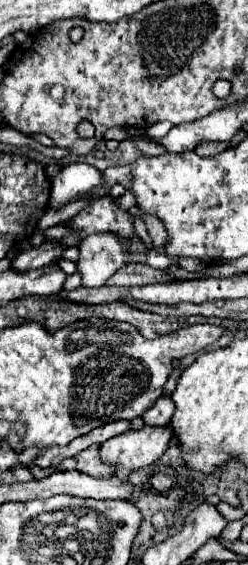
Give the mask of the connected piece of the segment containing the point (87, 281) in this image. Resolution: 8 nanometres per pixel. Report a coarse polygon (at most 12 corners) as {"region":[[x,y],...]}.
{"region":[[115,236],[79,244],[81,286],[105,286],[125,250]]}

